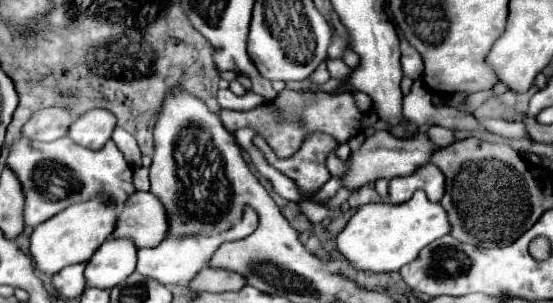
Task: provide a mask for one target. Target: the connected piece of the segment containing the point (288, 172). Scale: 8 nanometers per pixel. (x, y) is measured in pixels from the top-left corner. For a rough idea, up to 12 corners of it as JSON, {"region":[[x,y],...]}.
{"region":[[311,134],[297,154],[279,160],[261,136],[271,166],[315,194],[331,178],[325,158],[339,146],[331,136]]}

